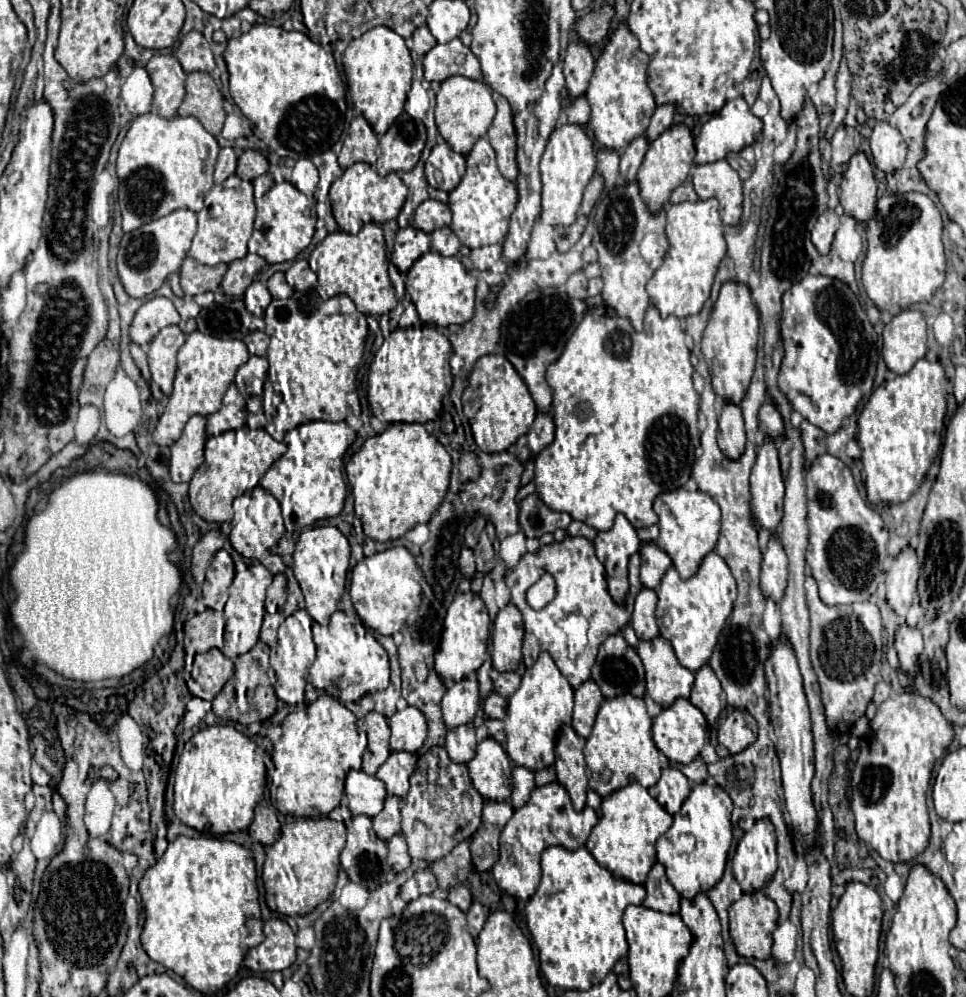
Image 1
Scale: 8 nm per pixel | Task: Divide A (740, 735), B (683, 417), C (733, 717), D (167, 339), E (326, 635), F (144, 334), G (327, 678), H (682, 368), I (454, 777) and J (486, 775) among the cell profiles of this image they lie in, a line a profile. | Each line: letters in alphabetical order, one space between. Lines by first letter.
A C
B H
D
E G
F
I
J

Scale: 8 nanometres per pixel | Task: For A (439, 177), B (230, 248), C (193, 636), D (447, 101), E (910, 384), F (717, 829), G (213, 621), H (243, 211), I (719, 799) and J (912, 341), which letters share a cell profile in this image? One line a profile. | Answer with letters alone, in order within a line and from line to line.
A
B H
C G
D
E
F I
J

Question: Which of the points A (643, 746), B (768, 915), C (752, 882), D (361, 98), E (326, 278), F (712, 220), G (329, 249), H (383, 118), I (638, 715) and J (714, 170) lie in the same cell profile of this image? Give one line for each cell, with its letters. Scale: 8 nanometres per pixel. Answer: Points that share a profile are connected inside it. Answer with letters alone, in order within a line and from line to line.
A I
B
C
D H
E G
F
J

